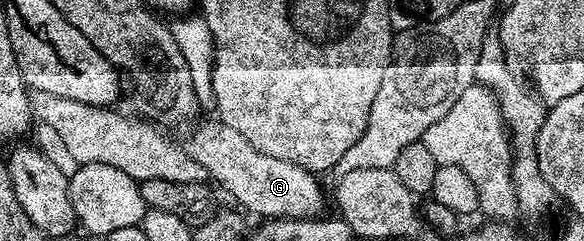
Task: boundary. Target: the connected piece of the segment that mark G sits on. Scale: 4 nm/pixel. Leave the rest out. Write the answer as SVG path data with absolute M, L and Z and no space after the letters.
M211 117L208 123L201 124L192 135L191 140L185 143L185 148L194 161L199 161L205 167L210 178L214 181L216 179L225 190L231 191L232 197L240 203L236 204L248 212L251 210L255 215L267 215L263 217L271 221L313 219L324 214L323 187L315 180L318 179L316 172L306 171L301 169L301 165L293 165L293 161L280 161L277 157L269 157L265 153L253 149L253 145L249 145L249 141L245 141L245 137L241 137L241 133L237 133L237 129L229 129L229 125L220 123L218 118Z

